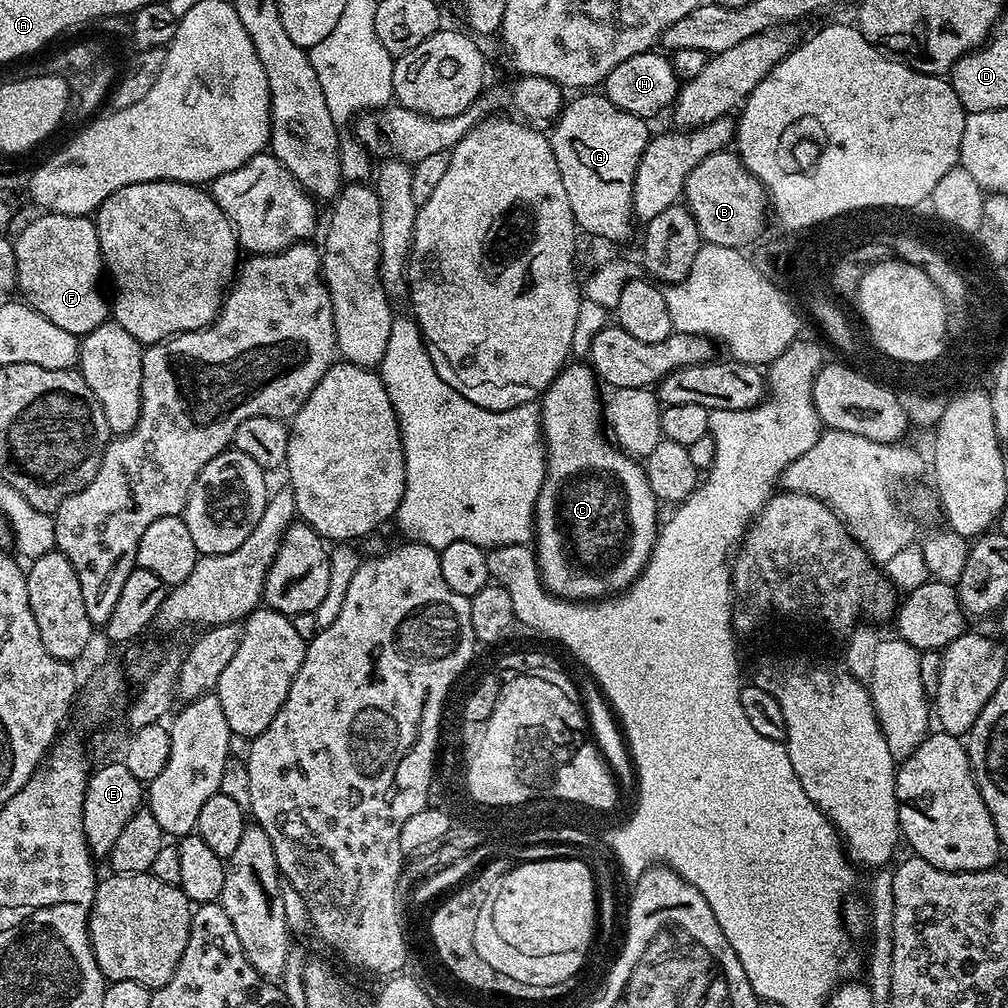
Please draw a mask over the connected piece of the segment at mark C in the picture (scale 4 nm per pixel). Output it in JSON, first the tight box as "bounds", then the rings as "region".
{"bounds":[534,363,658,602],"region":[[[569,363],[554,378],[550,387],[543,389],[544,401],[539,401],[540,431],[544,441],[546,459],[544,461],[544,481],[542,490],[538,494],[536,503],[536,515],[534,517],[534,551],[536,554],[536,566],[540,570],[540,581],[544,587],[562,600],[574,600],[577,602],[595,602],[609,594],[619,594],[625,588],[630,587],[640,577],[644,567],[648,565],[648,559],[656,545],[656,533],[658,531],[658,519],[656,520],[656,507],[658,501],[651,492],[650,482],[647,481],[645,465],[639,459],[633,458],[621,452],[615,443],[606,435],[605,425],[602,423],[602,392],[596,389],[598,377],[587,363]]]}

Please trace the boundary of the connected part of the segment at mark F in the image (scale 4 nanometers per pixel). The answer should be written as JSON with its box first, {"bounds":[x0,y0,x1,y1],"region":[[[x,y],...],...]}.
{"bounds":[14,212,110,338],"region":[[[49,212],[40,214],[37,220],[32,220],[17,236],[14,236],[16,246],[16,288],[19,295],[23,297],[26,303],[34,310],[38,310],[38,314],[42,314],[42,318],[46,318],[50,322],[54,322],[54,326],[62,326],[62,330],[70,330],[70,334],[83,338],[87,332],[94,330],[94,326],[102,326],[102,322],[109,319],[110,316],[110,300],[100,289],[100,272],[102,276],[102,257],[100,254],[100,243],[98,242],[98,234],[96,233],[95,223],[86,216],[67,216],[66,214],[58,214],[57,212]]]}

